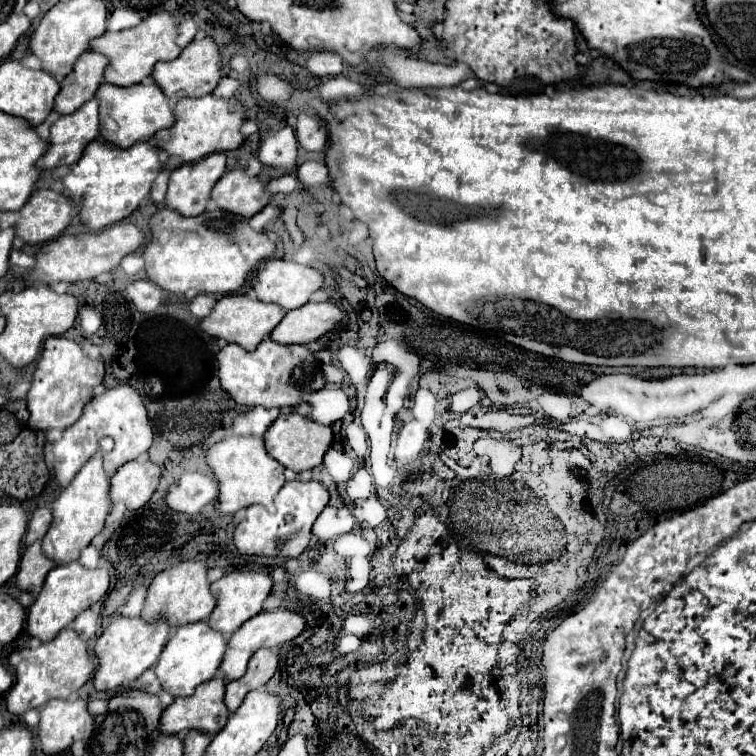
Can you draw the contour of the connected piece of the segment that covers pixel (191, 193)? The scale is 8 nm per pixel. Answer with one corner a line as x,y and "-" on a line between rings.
213,153
197,163
183,163
169,177
165,203
183,217
195,217
205,211
213,185
225,173
225,155

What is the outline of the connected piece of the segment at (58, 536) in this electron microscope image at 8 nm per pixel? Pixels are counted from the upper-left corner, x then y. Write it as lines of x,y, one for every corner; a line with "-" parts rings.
105,437
101,441
101,451
95,457
91,457
91,461
85,463
85,467
77,473
77,477
69,483
69,487
65,487
57,495
57,499
51,503
53,521
41,545
43,545
45,557
51,557
59,565
77,561
81,555
81,549
85,549
91,543
91,539
97,533
101,533
105,525
105,517
111,507
111,499
109,499
109,475
103,469
103,453
111,449
113,449
113,441

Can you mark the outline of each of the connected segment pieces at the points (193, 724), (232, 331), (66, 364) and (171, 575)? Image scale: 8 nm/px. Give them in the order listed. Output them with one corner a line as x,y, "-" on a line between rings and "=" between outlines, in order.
213,677
207,685
199,685
195,693
187,699
175,699
159,721
159,729
163,733
183,735
181,731
203,731
215,735
221,731
229,719
229,711
223,703
225,695
225,679
=
227,295
221,297
215,307
211,309
211,313
201,319
201,329
217,339
225,339
227,343
237,343
243,349
251,351
255,349
263,339
269,337
269,333
277,327
277,323
281,321
281,317
285,315
283,309
279,309
279,305
271,305
271,303
263,303
259,299
247,297
247,295
=
49,337
45,341
41,359
33,373
31,389
25,399
31,415
27,425
37,431
67,429
81,417
85,403
93,399
93,387
103,383
103,375
105,363
101,359
89,359
87,355
83,355
81,347
67,337
=
181,561
155,575
147,591
145,607
141,615
143,615
143,621
165,619
169,627
179,627
179,625
189,625
189,623
207,619
213,609
215,609
215,597
209,591
207,565
203,561

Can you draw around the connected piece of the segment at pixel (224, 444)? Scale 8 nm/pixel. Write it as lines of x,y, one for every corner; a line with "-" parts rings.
225,437
223,441
209,447
205,455
207,465
219,479
219,511
235,515
239,509
251,505
263,505
271,509
271,501
285,483
285,467
279,465
265,449
261,437

